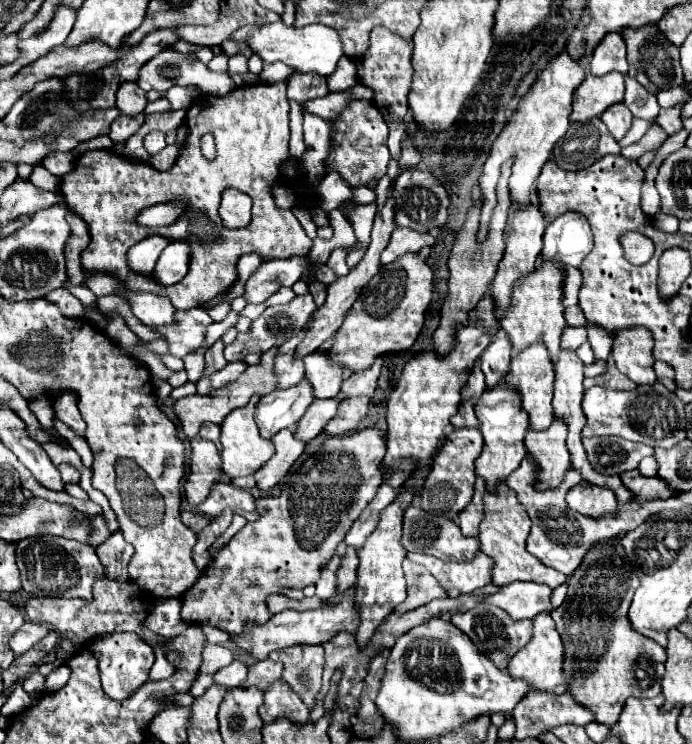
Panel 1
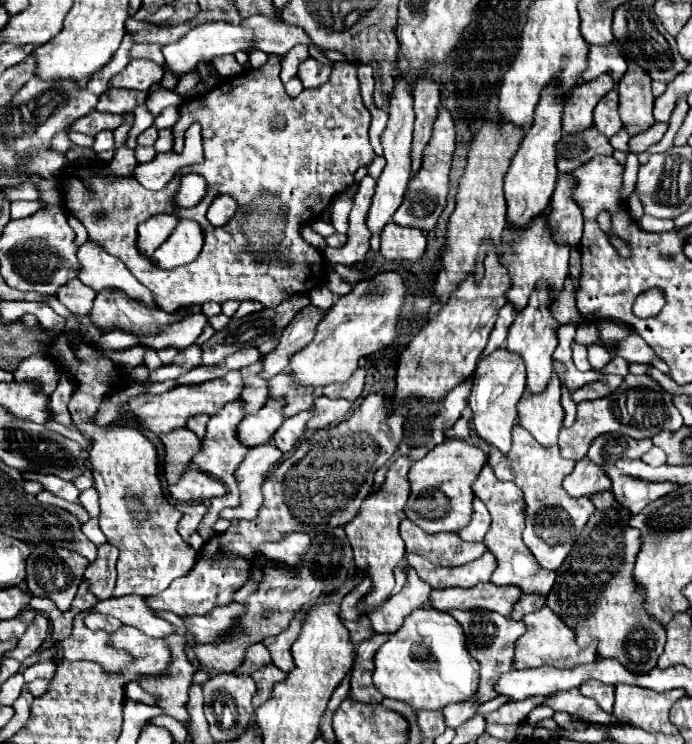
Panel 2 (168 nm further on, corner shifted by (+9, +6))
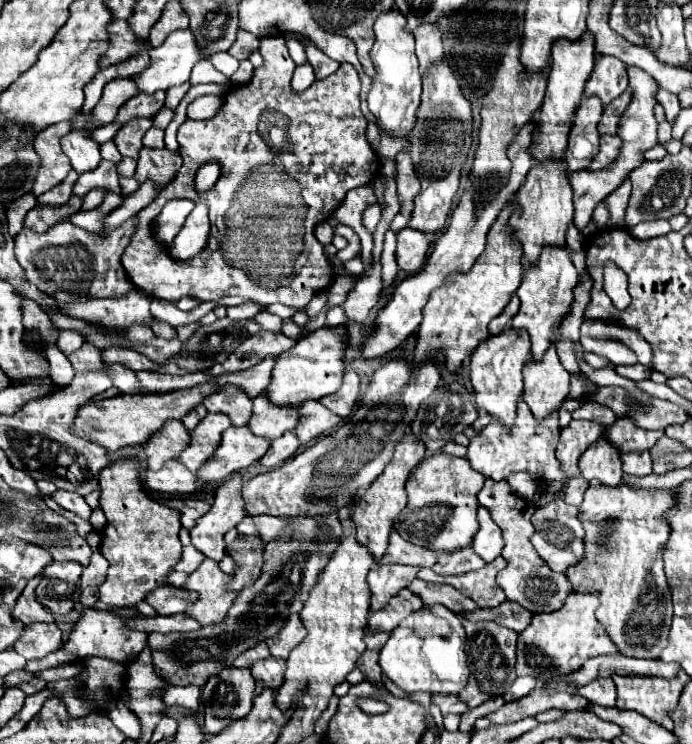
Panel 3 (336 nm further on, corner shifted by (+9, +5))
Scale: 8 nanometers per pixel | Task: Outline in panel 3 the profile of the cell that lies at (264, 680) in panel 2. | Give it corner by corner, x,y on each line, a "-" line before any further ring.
265,658
261,662
255,662
251,666
251,674
257,682
257,694
261,694
265,688
277,690
283,684
283,674
285,674
285,660
279,658

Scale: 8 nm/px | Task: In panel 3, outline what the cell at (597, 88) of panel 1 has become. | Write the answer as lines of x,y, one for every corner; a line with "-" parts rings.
587,96
581,100
575,110
573,128
569,132
569,144
565,150
567,172
585,170
593,156
599,152
599,132
597,124
603,112
603,104
595,96

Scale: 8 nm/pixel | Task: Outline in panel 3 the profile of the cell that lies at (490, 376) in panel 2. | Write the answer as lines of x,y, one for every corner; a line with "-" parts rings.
507,328
503,334
483,340
471,354
471,384
475,390
475,402
481,410
491,414
495,420
503,422
503,426
507,430
515,422
517,402
523,392
523,374
521,372
529,358
529,348
531,348
531,342
529,342
525,330
517,332
517,330

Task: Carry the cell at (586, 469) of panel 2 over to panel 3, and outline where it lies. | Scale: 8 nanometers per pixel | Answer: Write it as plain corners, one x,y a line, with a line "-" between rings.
603,436
581,454
579,470
587,482
599,480
605,486
617,486
623,476
621,454

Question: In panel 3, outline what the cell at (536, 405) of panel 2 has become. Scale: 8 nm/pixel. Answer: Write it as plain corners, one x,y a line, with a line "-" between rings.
549,346
541,362
529,360
523,368
523,402
541,422
557,412
569,394
569,372
561,366
555,346

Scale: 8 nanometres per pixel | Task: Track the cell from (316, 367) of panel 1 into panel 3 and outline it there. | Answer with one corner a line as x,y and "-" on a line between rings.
261,394
253,398
253,416
249,420
249,428
253,434
263,438
279,438
283,432
293,430
299,420
297,406
271,406
267,396

